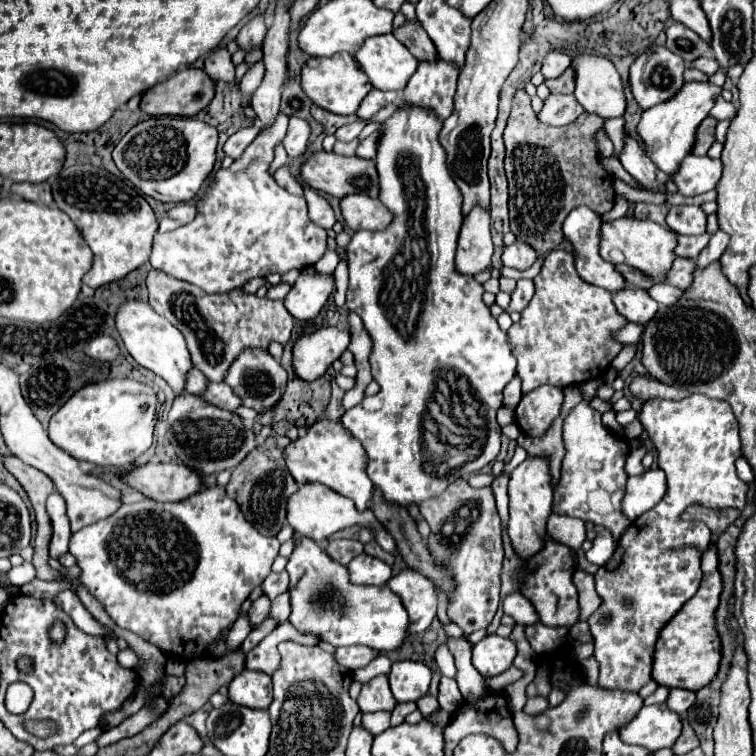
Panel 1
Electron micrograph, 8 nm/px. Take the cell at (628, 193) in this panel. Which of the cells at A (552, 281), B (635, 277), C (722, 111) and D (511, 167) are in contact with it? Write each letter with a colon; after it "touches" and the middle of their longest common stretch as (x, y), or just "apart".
A: apart
B: apart
C: apart
D: touches (612, 188)

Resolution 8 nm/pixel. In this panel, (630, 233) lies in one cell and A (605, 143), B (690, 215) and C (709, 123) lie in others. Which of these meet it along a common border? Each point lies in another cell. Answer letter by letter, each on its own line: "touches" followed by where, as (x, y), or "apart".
A: apart
B: touches (672, 230)
C: apart

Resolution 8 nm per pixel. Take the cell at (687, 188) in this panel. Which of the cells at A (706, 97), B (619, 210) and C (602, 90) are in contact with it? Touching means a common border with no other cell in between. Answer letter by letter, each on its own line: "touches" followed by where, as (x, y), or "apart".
A: touches (680, 164)
B: apart
C: apart

